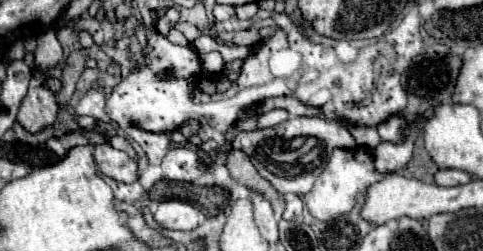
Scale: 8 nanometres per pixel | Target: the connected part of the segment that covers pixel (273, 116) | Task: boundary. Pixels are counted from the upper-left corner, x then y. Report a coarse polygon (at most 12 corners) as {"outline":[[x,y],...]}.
{"outline":[[282,110],[258,116],[258,130],[274,128],[290,118],[288,112]]}

